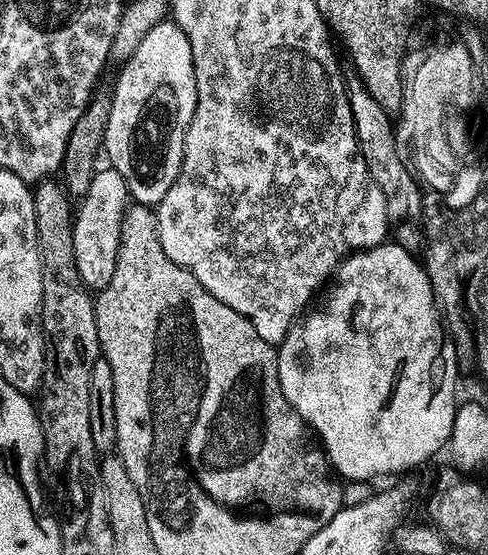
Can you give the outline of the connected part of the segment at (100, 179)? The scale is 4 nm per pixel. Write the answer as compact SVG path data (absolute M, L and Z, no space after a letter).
M114 168L96 169L89 188L81 196L77 213L73 218L73 252L77 260L77 272L83 285L92 292L103 290L113 280L113 268L117 268L117 248L121 236L121 220L129 205L127 185Z

